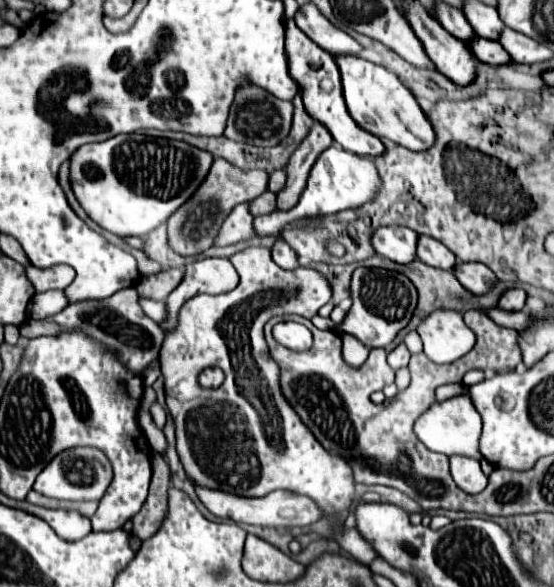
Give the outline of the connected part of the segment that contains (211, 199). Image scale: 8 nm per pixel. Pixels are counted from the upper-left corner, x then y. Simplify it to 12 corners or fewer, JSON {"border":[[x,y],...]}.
{"border":[[216,158],[170,220],[182,256],[208,250],[228,212],[268,190],[268,172]]}

